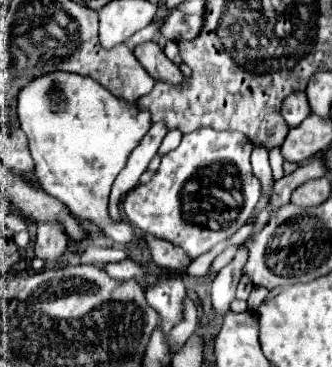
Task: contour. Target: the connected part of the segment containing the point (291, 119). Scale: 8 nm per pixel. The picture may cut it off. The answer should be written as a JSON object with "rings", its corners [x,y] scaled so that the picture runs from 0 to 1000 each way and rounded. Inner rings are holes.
{"rings":[[[892,248],[886,259],[867,259],[849,281],[849,319],[873,346],[898,346],[934,308],[940,308],[934,281],[916,248]]]}

